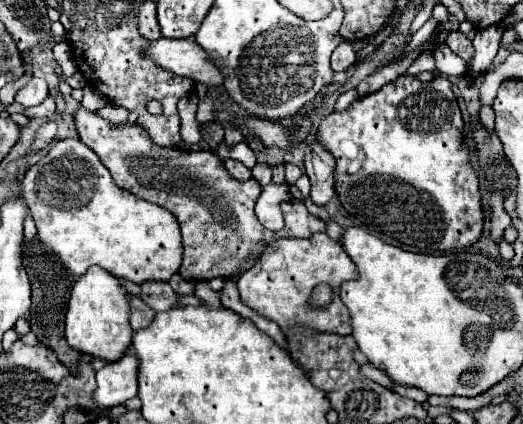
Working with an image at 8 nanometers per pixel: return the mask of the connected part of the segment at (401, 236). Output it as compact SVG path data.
M402 75L382 89L356 99L348 109L324 117L318 135L336 157L336 193L352 217L386 243L420 253L446 253L474 245L484 229L480 183L472 169L462 129L464 121L452 93L452 81L436 77L422 83L412 75Z

